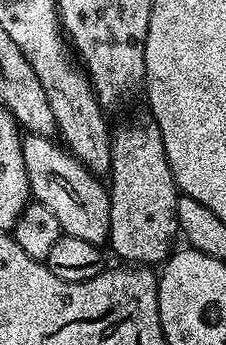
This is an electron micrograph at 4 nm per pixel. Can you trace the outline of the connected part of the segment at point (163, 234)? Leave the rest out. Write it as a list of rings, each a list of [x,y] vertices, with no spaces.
[[[142,112],[138,118],[115,126],[111,134],[111,168],[108,177],[111,224],[107,246],[110,246],[125,264],[140,264],[153,268],[164,263],[171,253],[169,245],[172,244],[173,237],[178,237],[179,234],[179,191],[171,176],[171,164],[167,164],[163,136],[148,113]]]

